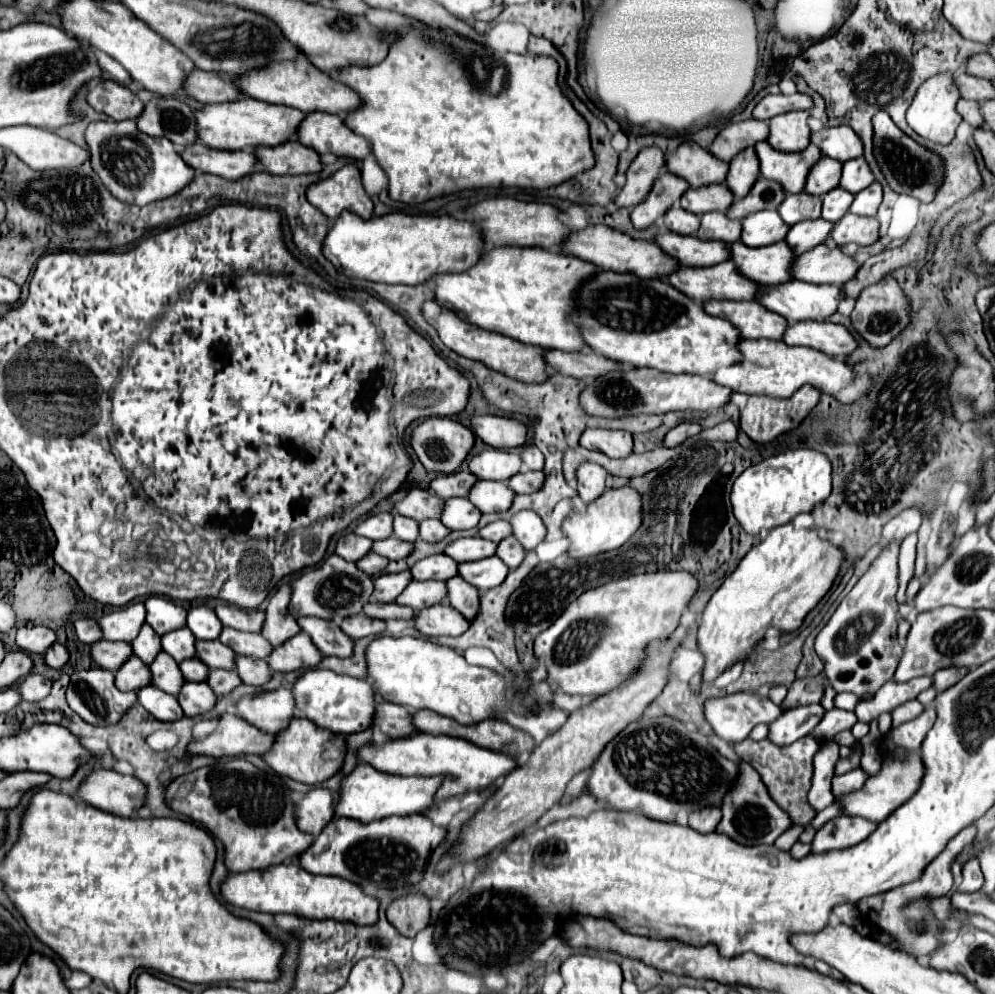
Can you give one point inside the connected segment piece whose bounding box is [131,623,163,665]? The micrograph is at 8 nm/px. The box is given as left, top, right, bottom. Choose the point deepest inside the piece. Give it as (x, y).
(148, 644)

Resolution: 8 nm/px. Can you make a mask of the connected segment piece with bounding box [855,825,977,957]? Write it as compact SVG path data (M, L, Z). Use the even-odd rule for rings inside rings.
M973 825L965 827L955 839L951 839L951 843L947 845L947 849L937 857L933 859L927 869L923 871L921 879L909 883L909 885L903 885L903 887L897 887L893 891L887 891L883 895L873 895L873 897L865 897L861 901L855 903L861 919L869 925L875 925L879 927L881 931L885 931L887 935L891 935L891 939L895 943L899 943L899 951L903 953L909 953L913 957L929 957L939 945L941 945L941 925L939 921L935 919L935 915L931 915L931 909L927 907L933 899L937 897L943 897L947 895L951 889L953 889L953 875L951 875L951 865L953 861L957 859L959 851L963 851L963 847L967 847L967 843L971 843L977 835L977 829Z

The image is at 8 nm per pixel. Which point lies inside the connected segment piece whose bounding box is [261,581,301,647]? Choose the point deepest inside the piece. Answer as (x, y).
(280, 625)

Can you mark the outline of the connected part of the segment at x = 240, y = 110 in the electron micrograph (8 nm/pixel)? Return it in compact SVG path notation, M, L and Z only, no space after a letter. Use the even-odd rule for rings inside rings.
M243 97L233 103L205 105L199 113L195 113L195 119L199 129L199 139L203 143L221 151L237 151L237 149L253 149L253 147L275 147L275 145L283 145L283 141L291 141L293 137L297 137L305 113L285 105L273 105L251 97Z

